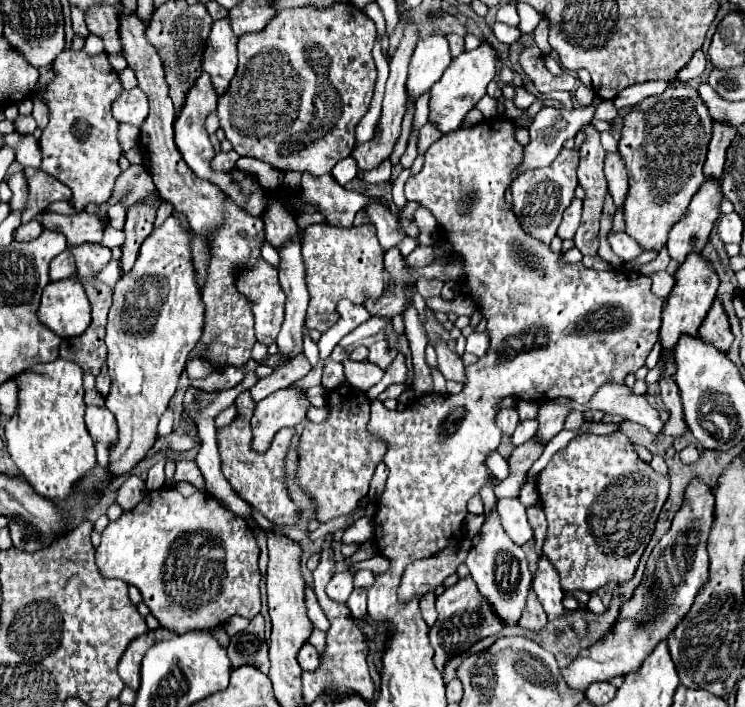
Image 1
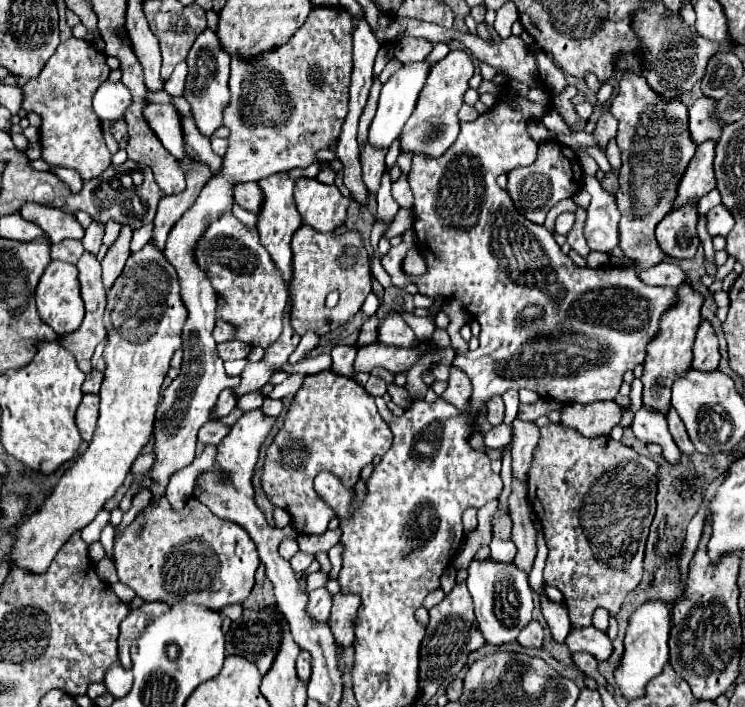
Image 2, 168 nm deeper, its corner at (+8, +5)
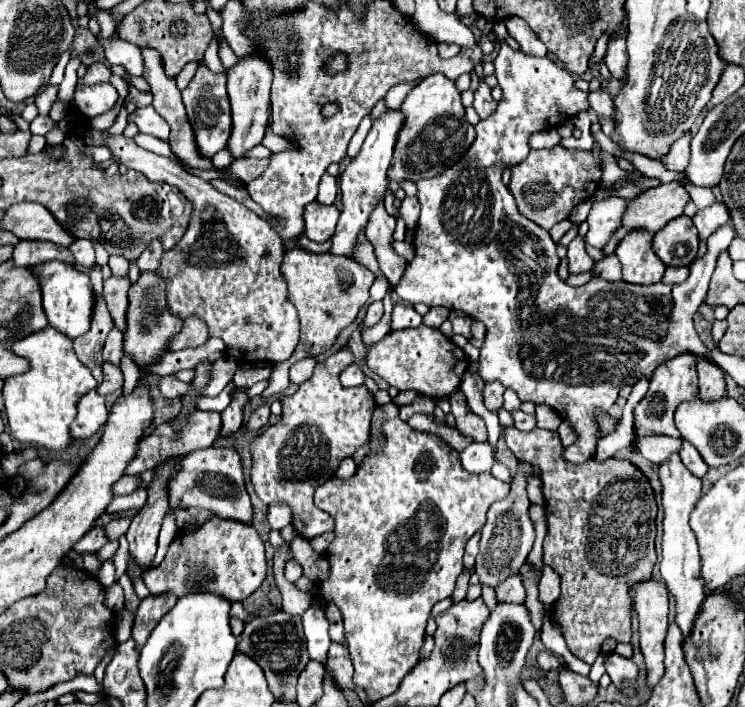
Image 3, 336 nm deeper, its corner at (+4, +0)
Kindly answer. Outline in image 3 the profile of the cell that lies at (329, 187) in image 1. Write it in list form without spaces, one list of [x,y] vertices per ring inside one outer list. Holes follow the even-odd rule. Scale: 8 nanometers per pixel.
[[[310,202],[304,208],[304,234],[314,240],[314,242],[326,242],[332,238],[334,230],[336,230],[336,222],[338,222],[338,208],[332,206],[324,206],[320,202]]]

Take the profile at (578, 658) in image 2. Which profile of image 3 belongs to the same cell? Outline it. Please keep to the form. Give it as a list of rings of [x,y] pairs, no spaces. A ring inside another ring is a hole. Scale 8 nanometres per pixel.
[[[506,428],[506,444],[514,452],[518,460],[536,464],[540,468],[546,518],[548,518],[548,534],[544,540],[544,562],[552,566],[552,570],[562,580],[562,594],[554,602],[552,616],[562,626],[562,634],[570,652],[584,660],[586,664],[594,664],[600,656],[600,644],[606,636],[612,636],[616,642],[630,642],[630,610],[632,596],[630,590],[638,582],[644,582],[652,576],[652,568],[656,562],[654,538],[656,538],[656,498],[648,478],[628,460],[608,458],[598,462],[590,458],[584,464],[570,464],[564,460],[564,446],[560,436],[550,430],[534,428],[530,432],[520,432],[516,428]]]

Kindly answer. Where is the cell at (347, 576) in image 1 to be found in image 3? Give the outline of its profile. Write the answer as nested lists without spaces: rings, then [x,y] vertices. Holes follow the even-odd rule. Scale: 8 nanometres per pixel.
[[[310,606],[310,608],[302,614],[302,622],[304,622],[306,640],[308,640],[310,660],[318,660],[318,662],[324,664],[324,662],[326,662],[324,658],[328,656],[328,646],[330,646],[328,620],[326,620],[324,612]]]

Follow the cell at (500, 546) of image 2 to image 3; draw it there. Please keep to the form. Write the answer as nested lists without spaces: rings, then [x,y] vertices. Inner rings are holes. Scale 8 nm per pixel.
[[[518,572],[510,574],[496,586],[496,598],[500,598],[502,602],[524,602],[524,586]]]

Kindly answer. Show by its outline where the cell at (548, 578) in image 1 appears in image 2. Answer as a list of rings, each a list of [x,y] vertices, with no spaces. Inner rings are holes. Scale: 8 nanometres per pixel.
[[[594,627],[572,629],[568,639],[566,639],[566,645],[568,645],[570,651],[588,651],[598,661],[608,661],[612,651],[614,651],[612,641],[608,639],[608,635],[598,631],[598,629],[594,629]]]

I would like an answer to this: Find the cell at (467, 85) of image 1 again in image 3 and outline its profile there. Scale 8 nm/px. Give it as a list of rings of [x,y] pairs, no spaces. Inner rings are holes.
[[[430,74],[424,78],[402,102],[406,114],[404,128],[398,134],[392,166],[388,170],[390,180],[432,178],[452,166],[474,142],[474,126],[464,118],[464,106],[456,82],[444,78],[444,74]]]

